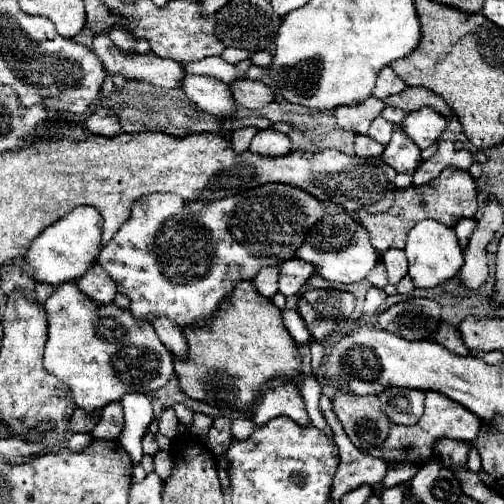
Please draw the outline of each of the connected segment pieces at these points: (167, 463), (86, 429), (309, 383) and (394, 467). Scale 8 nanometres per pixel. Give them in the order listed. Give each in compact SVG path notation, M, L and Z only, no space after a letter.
M158 451L154 455L154 471L156 471L156 475L160 479L166 479L170 469L172 469L172 459L168 459L168 453L166 451Z
M76 409L72 419L70 419L70 431L74 431L74 433L90 433L94 429L94 425L98 423L98 419L100 419L98 413L88 415L88 413Z
M310 375L306 381L304 381L304 387L302 387L302 397L306 403L318 403L320 401L320 393L322 393L322 383L316 381L314 375Z
M390 463L388 465L388 475L382 481L384 489L402 485L406 481L412 479L412 475L418 471L418 465L410 465L410 463Z

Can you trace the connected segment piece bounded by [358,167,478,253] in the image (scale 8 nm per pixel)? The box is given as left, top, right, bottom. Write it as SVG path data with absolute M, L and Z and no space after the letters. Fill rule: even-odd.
M448 167L440 173L438 179L434 179L422 187L412 185L408 189L398 189L396 203L392 205L392 211L382 213L382 215L372 215L368 211L360 211L358 217L364 223L364 227L368 229L372 245L380 253L384 253L390 247L402 249L406 245L406 237L408 237L410 229L422 219L434 219L434 221L454 227L458 223L458 219L474 217L476 209L478 209L478 201L476 201L476 185L474 185L472 175L468 171Z

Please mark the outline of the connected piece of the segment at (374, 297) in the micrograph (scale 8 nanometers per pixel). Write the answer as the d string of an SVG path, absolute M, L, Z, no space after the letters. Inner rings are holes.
M370 287L368 293L366 293L366 299L364 299L364 307L362 307L362 315L364 317L370 317L370 315L378 315L384 307L384 301L386 301L386 293L384 289L378 289L378 287Z

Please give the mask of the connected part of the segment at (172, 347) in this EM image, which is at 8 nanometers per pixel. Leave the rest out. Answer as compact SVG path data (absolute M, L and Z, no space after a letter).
M156 319L152 325L154 325L160 341L164 343L164 347L178 359L184 359L188 353L188 341L186 341L182 329L176 327L170 319Z

